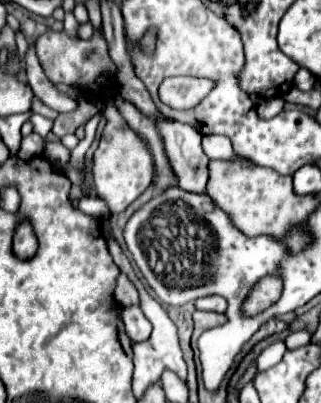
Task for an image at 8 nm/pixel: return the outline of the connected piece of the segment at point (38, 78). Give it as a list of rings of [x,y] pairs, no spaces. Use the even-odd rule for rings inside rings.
[[[30,48],[28,54],[26,54],[26,66],[28,66],[28,84],[30,84],[30,88],[32,88],[32,92],[34,92],[34,96],[38,100],[42,100],[44,104],[48,104],[48,106],[52,106],[52,108],[56,108],[60,112],[74,110],[74,100],[70,96],[62,94],[46,78],[46,74],[44,74],[44,70],[42,70],[36,54],[34,54],[34,48]]]

